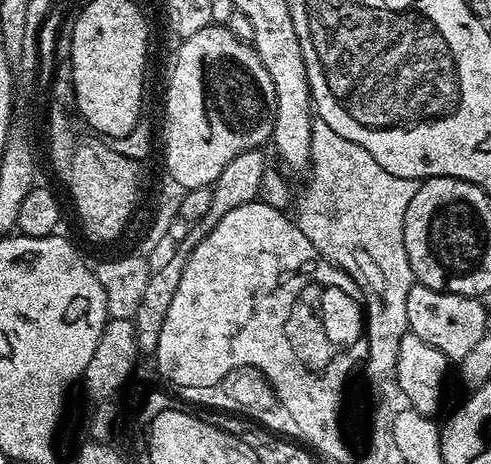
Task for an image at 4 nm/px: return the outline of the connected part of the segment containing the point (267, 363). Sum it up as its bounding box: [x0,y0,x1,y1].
[154,202,363,411]

